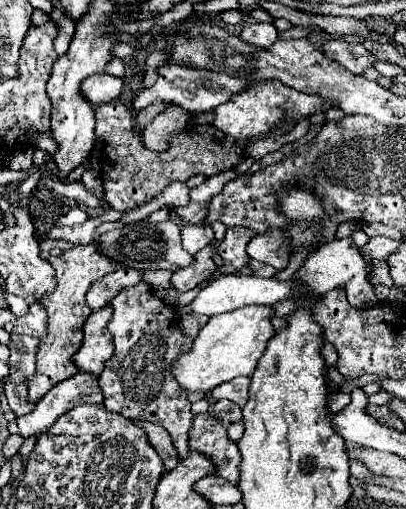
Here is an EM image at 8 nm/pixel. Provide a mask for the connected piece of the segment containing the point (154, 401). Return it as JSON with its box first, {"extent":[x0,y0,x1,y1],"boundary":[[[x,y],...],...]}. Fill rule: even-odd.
{"extent":[98,281,192,457],"boundary":[[[142,281],[134,287],[124,289],[112,299],[112,321],[108,329],[114,337],[114,355],[106,363],[98,377],[100,391],[104,395],[104,409],[120,413],[134,421],[150,421],[162,425],[178,451],[178,457],[188,457],[188,431],[192,427],[190,401],[172,375],[172,363],[192,349],[180,327],[172,307],[162,303],[156,295],[150,295],[150,287]],[[182,403],[182,407],[180,407]],[[182,411],[182,417],[180,417]]]}

